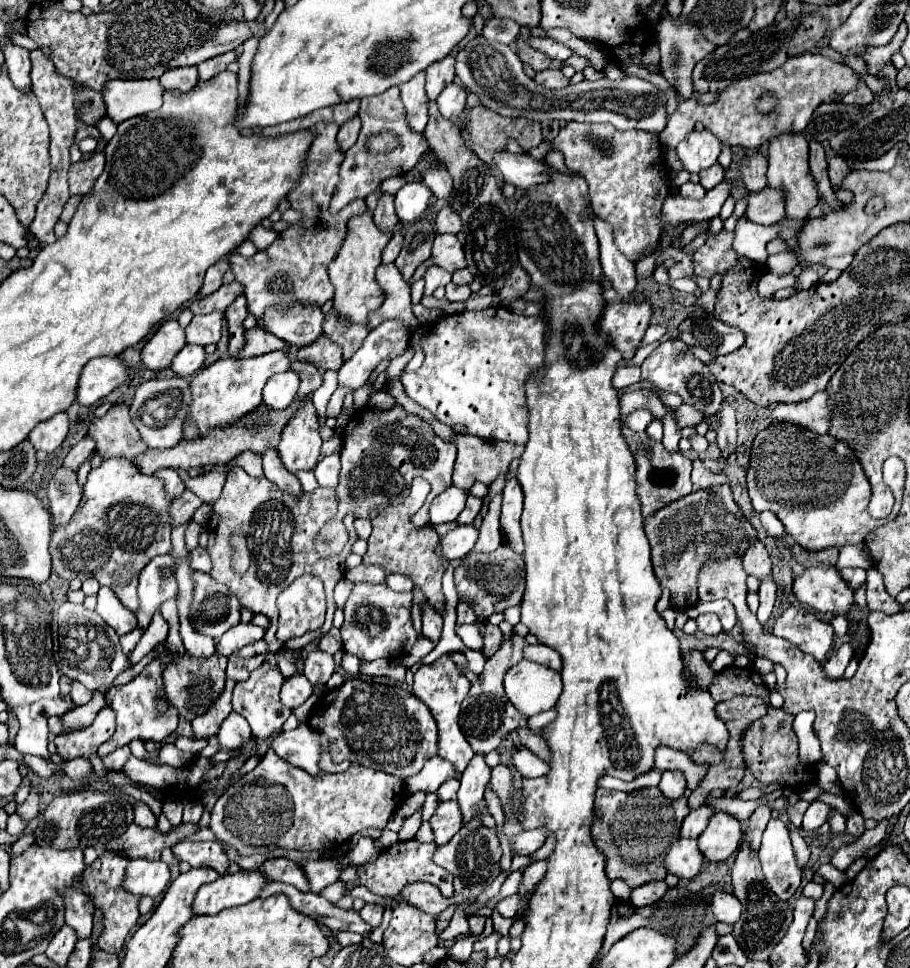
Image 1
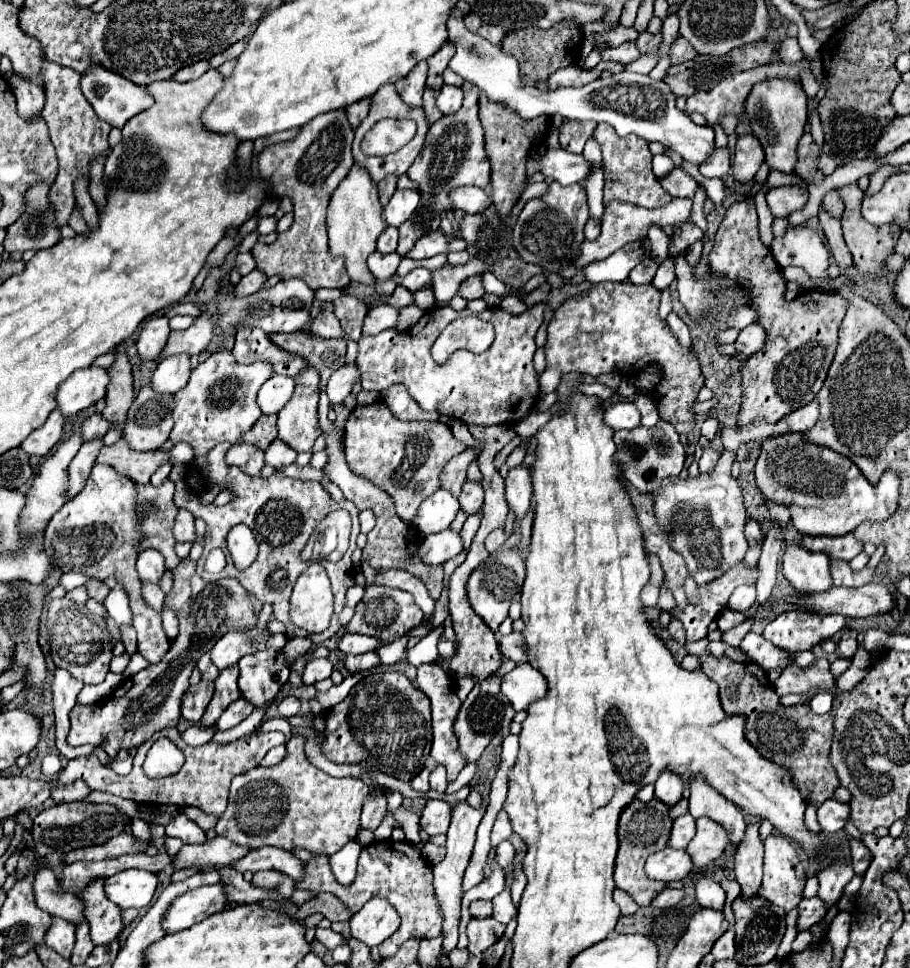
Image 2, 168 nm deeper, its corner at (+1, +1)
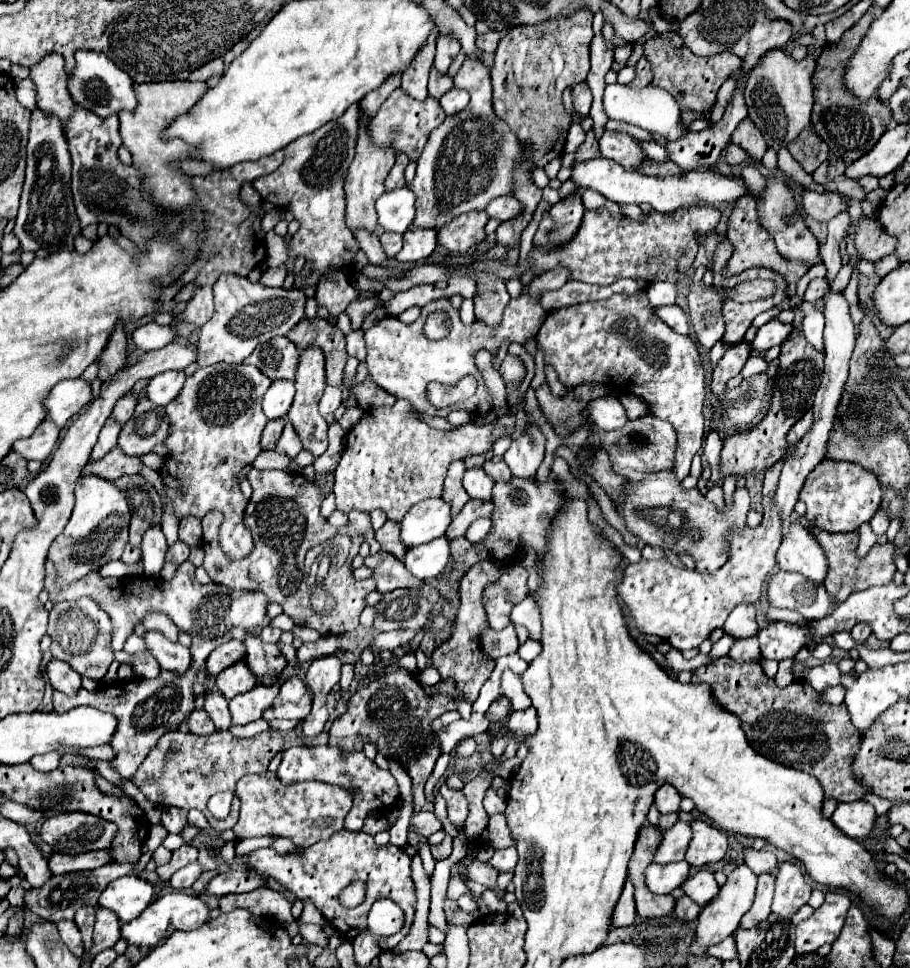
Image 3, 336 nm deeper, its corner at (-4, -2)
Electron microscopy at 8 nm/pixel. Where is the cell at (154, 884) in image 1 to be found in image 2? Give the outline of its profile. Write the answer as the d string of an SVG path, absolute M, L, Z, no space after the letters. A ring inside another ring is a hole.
M125 869L111 875L105 883L107 897L117 903L121 909L141 909L147 907L153 899L153 893L159 885L159 879L151 871L141 869Z

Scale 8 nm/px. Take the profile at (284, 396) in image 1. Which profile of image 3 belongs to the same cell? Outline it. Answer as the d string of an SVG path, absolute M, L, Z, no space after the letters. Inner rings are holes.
M274 380L262 400L262 410L266 418L276 420L276 418L286 416L286 412L292 406L292 398L294 398L294 382Z

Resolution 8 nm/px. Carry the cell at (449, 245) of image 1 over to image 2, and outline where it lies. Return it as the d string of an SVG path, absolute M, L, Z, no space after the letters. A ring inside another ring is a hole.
M433 231L417 241L417 245L409 253L409 257L411 259L429 259L439 253L449 253L449 241L441 231Z

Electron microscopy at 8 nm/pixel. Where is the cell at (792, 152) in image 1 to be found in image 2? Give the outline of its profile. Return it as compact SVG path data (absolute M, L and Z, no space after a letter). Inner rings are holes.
M789 79L761 81L749 93L745 113L751 121L753 135L761 141L765 149L765 163L769 165L769 169L793 173L797 163L797 145L803 137L803 127L807 123L807 95L803 93L803 89Z

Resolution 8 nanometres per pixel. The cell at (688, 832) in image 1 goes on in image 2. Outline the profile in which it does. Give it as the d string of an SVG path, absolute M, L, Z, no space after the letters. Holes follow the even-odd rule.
M687 813L687 815L681 815L675 819L673 823L673 831L671 831L671 839L669 839L669 847L673 849L685 849L693 835L695 835L695 819Z

